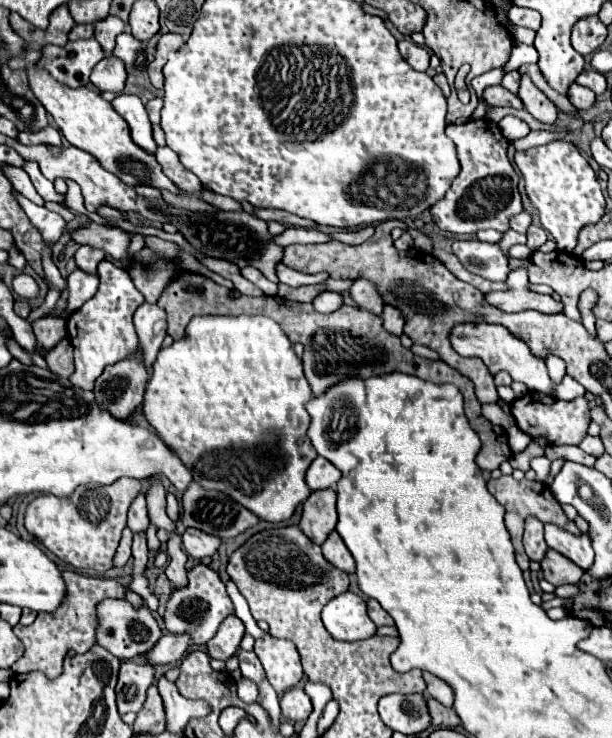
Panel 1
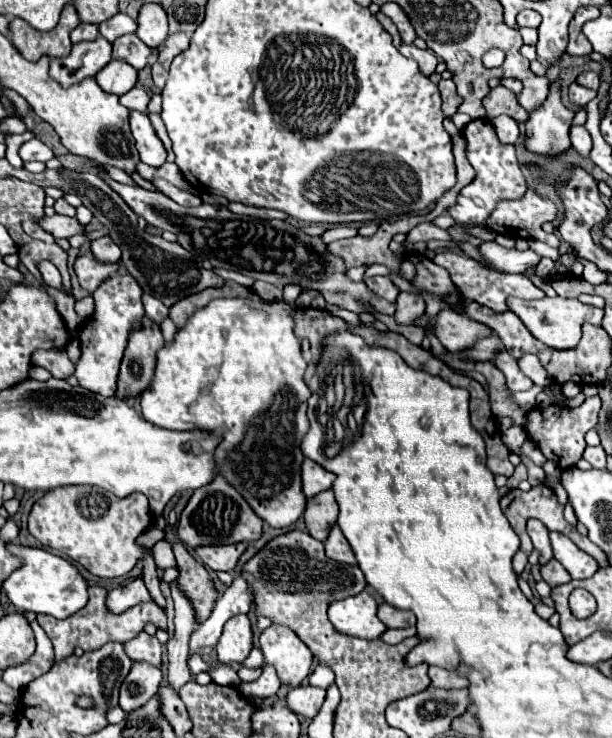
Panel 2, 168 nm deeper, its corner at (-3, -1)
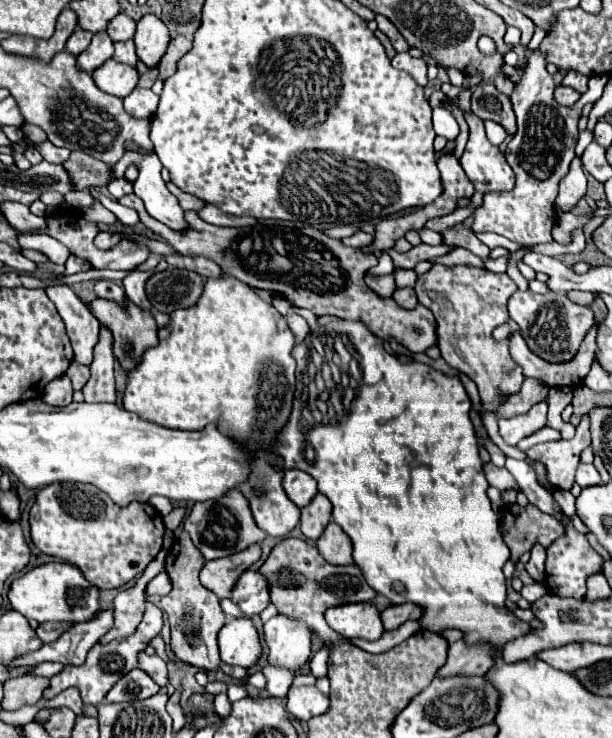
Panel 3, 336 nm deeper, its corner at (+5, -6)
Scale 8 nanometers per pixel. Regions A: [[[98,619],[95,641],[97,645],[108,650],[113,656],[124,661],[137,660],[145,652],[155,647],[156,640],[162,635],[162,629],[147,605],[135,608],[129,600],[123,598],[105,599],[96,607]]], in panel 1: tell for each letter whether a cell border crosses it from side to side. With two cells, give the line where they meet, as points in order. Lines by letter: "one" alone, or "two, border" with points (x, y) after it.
A: one

